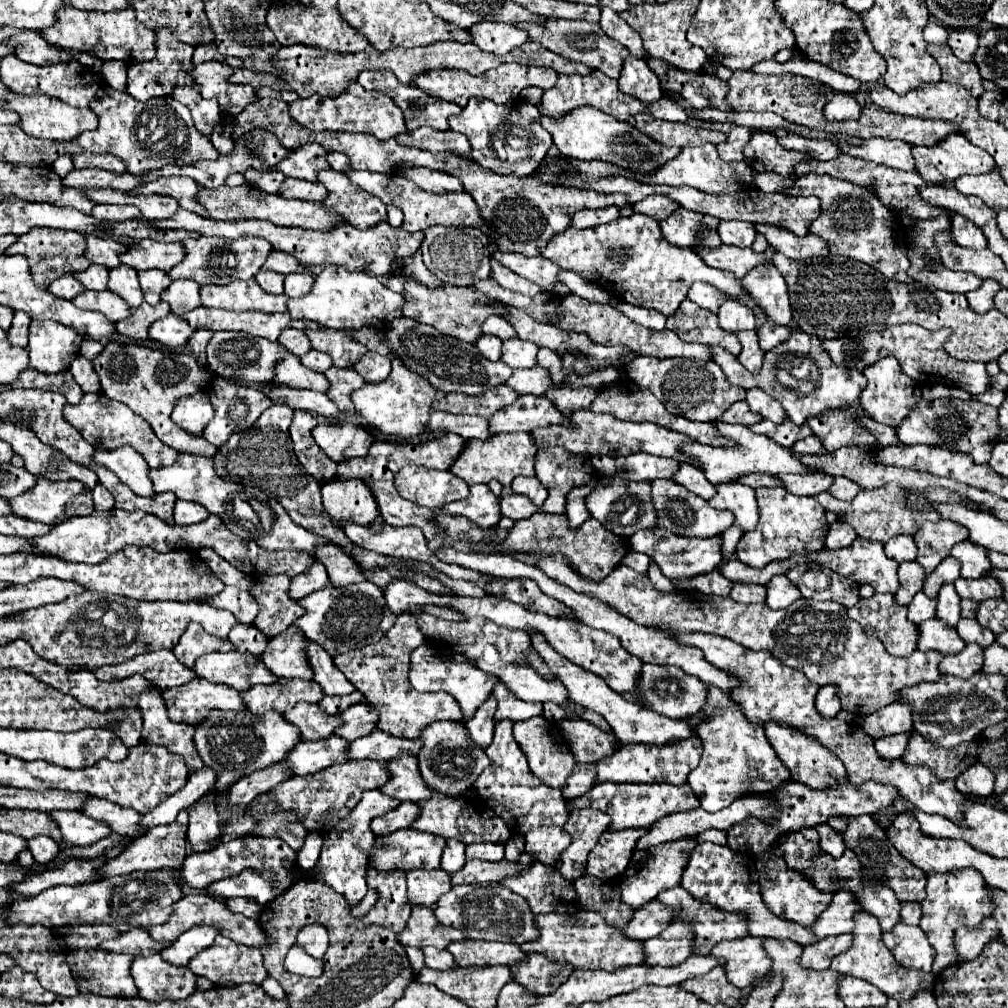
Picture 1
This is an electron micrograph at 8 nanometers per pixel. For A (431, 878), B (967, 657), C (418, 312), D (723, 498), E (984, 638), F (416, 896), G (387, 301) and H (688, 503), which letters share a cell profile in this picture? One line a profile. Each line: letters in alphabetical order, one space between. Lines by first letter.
A F
B
C
D
E
G
H

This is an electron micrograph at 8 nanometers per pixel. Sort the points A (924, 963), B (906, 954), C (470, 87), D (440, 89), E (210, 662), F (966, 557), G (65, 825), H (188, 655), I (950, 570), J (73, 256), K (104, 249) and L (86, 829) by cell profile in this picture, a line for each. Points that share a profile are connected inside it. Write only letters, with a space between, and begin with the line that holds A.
A B
C D
E
F
G L
H
I
J
K

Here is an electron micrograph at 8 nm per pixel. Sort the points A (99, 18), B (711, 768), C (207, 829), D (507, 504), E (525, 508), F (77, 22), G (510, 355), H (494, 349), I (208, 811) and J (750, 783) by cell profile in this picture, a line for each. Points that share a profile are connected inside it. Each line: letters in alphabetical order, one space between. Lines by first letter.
A F
B J
C I
D E
G
H

